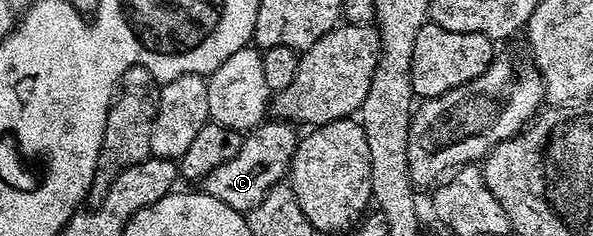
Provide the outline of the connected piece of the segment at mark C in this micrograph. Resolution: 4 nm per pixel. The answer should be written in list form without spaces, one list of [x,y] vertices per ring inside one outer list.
[[[275,118],[262,122],[241,139],[238,154],[234,154],[230,162],[222,162],[222,166],[204,176],[203,192],[218,198],[218,202],[226,202],[226,206],[234,210],[245,214],[251,212],[273,186],[287,177],[297,143],[298,132],[293,125]]]

